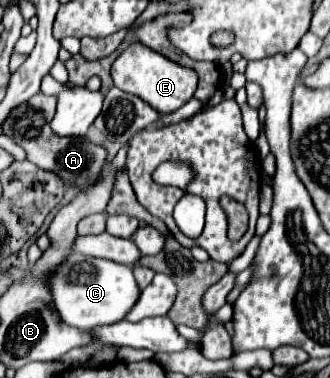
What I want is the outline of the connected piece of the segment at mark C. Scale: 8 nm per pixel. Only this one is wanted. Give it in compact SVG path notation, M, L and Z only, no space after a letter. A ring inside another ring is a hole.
M72 253L52 275L52 299L60 319L76 329L92 331L100 325L122 321L140 297L140 287L128 265Z

